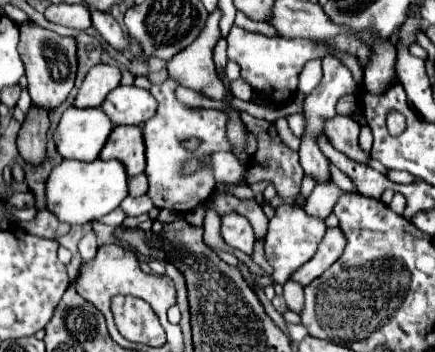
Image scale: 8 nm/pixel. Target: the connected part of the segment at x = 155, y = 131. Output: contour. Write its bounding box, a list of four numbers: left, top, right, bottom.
[144,79,232,213]

